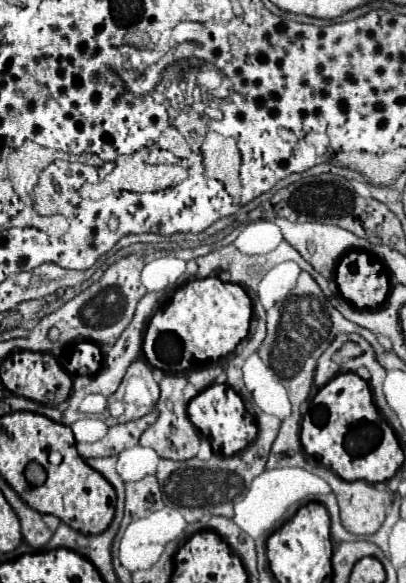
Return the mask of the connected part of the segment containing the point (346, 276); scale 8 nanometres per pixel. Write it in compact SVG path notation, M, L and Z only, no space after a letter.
M350 251L342 257L338 269L336 269L336 283L340 293L346 301L360 309L374 309L386 301L386 295L390 291L390 275L386 267L382 267L380 259L374 259L366 251Z

